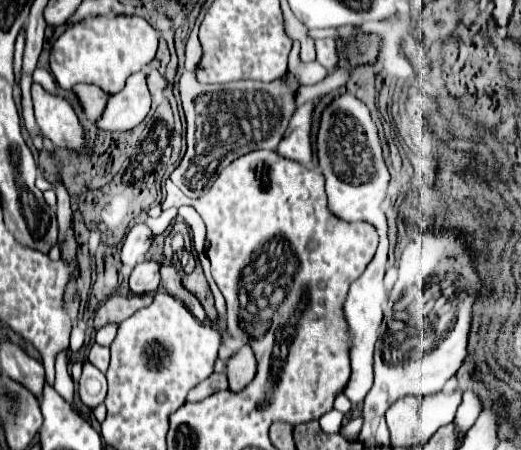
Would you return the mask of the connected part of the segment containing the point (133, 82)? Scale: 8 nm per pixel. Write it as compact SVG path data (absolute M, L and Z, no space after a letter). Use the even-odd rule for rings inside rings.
M132 74L122 92L108 98L102 116L94 122L100 130L132 130L150 110L150 92L146 88L146 74Z

